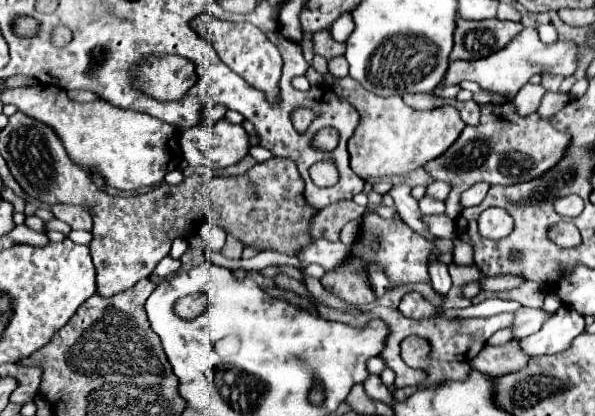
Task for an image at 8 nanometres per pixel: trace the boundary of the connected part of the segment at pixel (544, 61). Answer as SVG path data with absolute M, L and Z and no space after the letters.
M524 28L518 36L514 36L508 46L498 50L496 54L490 54L488 58L480 60L450 60L448 72L444 76L444 82L440 88L448 84L460 84L464 80L478 82L486 90L494 92L506 92L506 94L516 94L534 74L542 72L550 74L562 74L570 76L576 70L576 48L570 42L554 42L554 44L542 44L538 40L538 32L534 28Z

